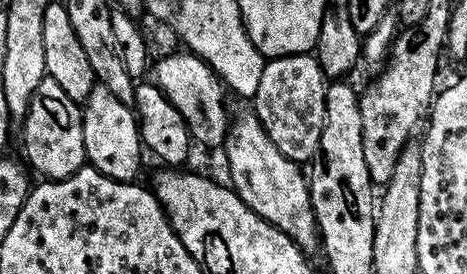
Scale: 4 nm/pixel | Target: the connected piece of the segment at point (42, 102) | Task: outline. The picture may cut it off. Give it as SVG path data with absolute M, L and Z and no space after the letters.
M47 79L40 83L40 87L36 87L36 95L32 95L32 103L26 113L24 128L26 128L26 157L31 165L29 168L43 173L43 178L66 181L81 169L87 168L82 109L79 102L64 95L60 83Z

